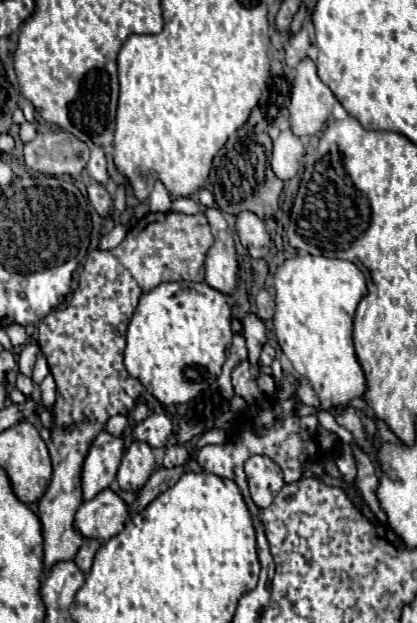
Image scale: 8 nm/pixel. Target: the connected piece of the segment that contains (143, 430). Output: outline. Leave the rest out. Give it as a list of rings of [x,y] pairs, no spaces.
[[[151,413],[147,419],[135,425],[133,429],[133,439],[143,441],[149,447],[163,447],[165,439],[169,437],[169,431],[173,431],[173,425],[167,415]]]

